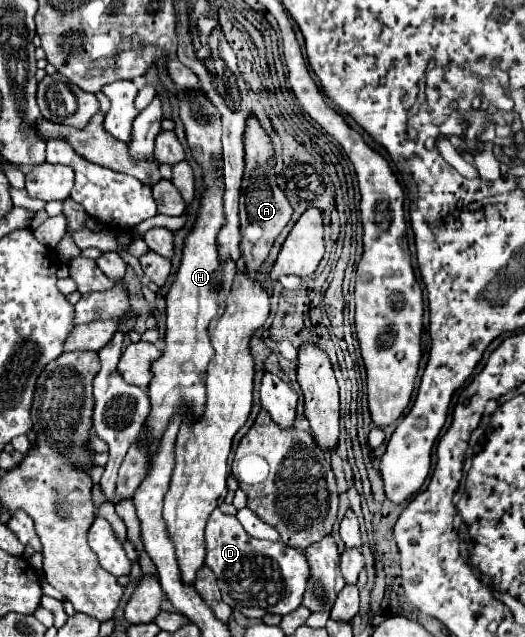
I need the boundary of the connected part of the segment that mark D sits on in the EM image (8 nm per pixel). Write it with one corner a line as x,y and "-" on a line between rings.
214,509
206,525
206,563
218,577
218,587
222,591
222,601
232,609
240,611
250,619
262,619
266,613
286,615
300,607
306,583
308,583
308,559
304,551
286,547
282,541
260,541
250,537
240,521
234,515
224,515
220,509

